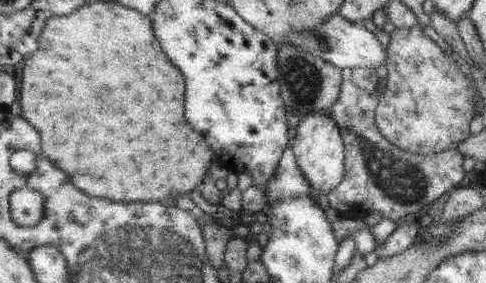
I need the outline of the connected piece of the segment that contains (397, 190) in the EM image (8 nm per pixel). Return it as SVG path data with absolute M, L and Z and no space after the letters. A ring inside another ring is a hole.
M374 68L346 69L344 71L344 91L342 91L344 97L340 97L338 103L332 105L327 111L331 119L334 119L338 128L341 129L345 141L345 163L347 164L345 178L334 191L327 195L327 199L329 205L340 213L339 217L341 218L364 219L370 211L379 211L382 217L400 224L402 217L420 211L424 205L430 205L432 201L440 199L442 195L452 193L461 187L460 183L466 177L466 171L462 165L465 155L457 149L420 155L419 153L404 151L386 139L380 133L376 123L376 109L379 106L381 96L381 92L378 90L378 79L380 77Z

